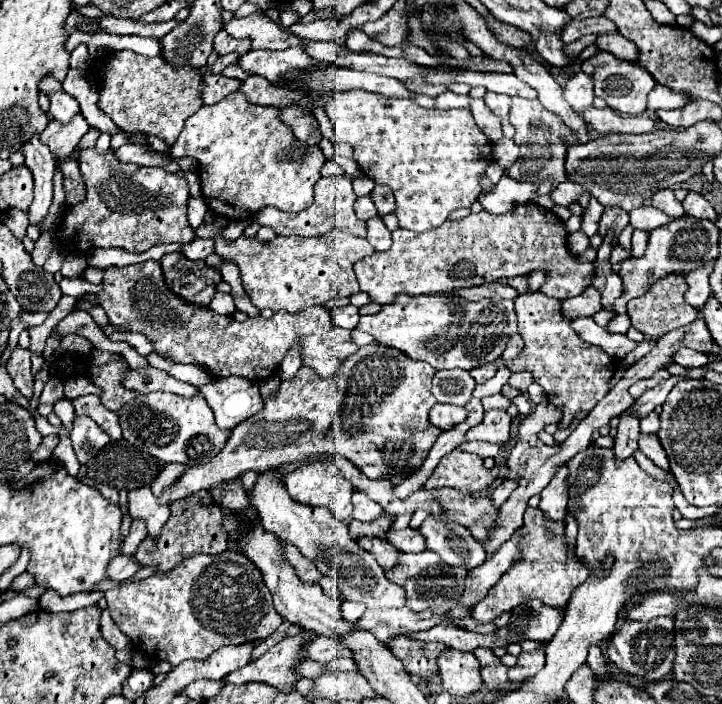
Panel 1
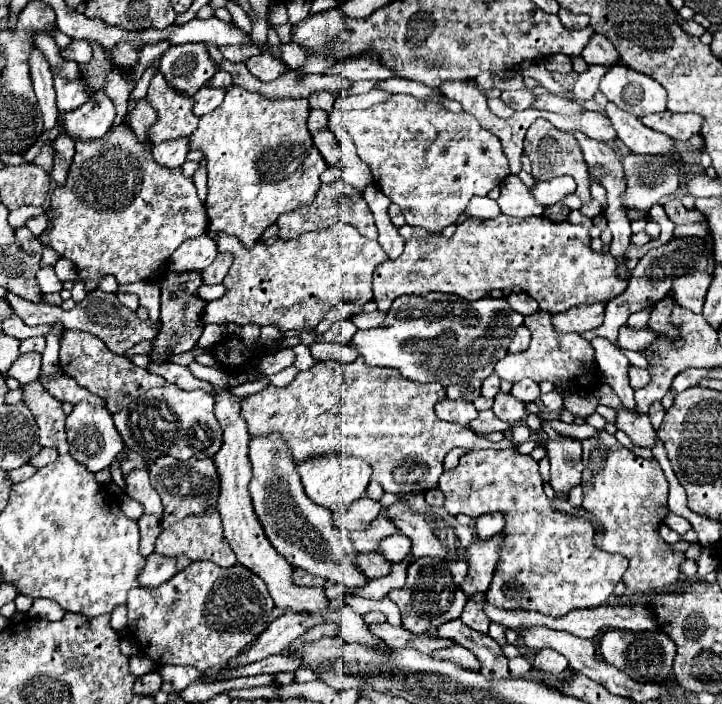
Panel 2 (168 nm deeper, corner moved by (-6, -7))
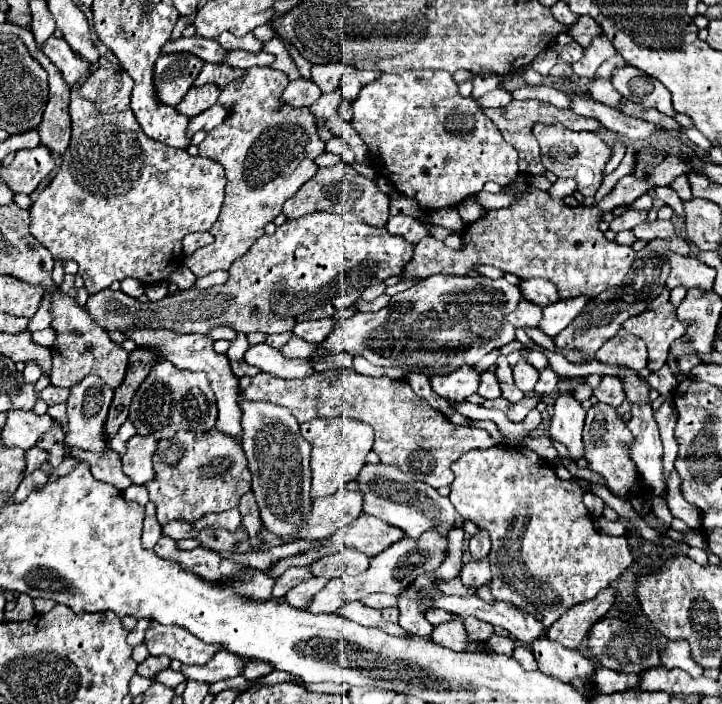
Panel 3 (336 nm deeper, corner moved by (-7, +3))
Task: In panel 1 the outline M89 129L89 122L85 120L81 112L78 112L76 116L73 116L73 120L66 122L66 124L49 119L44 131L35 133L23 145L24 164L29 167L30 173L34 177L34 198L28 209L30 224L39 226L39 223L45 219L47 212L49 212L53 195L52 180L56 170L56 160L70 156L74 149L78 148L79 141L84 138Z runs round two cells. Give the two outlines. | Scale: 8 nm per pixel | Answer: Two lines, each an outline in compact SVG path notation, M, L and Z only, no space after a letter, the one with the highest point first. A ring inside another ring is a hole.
M78 112L73 116L73 120L66 124L49 119L47 127L40 132L40 139L42 143L49 146L54 158L60 160L70 156L74 149L78 148L79 141L84 138L89 129L89 122L81 112Z
M40 132L32 135L23 145L25 166L34 177L34 198L29 207L30 224L39 226L45 219L52 202L53 176L56 170L56 158L48 145L41 142Z

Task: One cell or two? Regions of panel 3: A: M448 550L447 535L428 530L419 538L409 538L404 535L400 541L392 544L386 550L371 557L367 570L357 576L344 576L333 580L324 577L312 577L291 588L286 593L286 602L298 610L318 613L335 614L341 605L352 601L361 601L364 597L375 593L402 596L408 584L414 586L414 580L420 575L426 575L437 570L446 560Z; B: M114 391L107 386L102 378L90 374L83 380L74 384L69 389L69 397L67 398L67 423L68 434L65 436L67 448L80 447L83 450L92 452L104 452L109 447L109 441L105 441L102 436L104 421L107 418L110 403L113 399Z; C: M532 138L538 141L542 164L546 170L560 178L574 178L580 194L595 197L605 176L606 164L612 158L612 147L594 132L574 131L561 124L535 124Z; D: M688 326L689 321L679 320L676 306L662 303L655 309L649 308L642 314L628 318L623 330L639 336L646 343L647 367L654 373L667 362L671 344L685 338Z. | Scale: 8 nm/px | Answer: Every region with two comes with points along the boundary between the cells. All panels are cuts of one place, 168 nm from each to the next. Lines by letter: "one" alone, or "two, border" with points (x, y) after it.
A: two, border (328, 580), (308, 602), (307, 608)
B: one
C: one
D: one

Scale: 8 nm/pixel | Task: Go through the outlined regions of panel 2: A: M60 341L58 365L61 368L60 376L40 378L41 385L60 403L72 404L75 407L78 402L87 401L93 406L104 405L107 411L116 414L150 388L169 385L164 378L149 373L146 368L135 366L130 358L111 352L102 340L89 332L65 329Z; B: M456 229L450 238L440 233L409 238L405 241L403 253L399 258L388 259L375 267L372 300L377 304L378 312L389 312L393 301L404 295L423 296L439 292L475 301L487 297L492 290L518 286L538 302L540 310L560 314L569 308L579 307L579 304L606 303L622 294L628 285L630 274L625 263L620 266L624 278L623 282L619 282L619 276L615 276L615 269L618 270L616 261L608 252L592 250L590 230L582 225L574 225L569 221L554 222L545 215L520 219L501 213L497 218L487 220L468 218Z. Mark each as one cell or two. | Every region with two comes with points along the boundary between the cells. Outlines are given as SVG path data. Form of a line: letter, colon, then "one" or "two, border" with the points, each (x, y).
A: two, border (61, 373), (71, 375), (83, 387), (98, 395), (105, 402), (105, 405)
B: one

